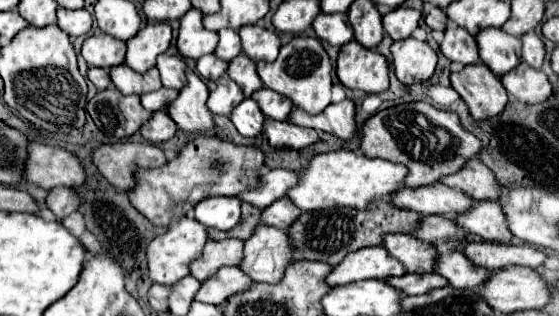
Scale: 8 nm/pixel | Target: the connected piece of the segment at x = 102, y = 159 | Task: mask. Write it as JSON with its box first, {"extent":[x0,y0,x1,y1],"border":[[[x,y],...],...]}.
{"extent":[92,143,166,189],"border":[[[106,143],[94,149],[92,161],[116,189],[130,189],[134,185],[132,167],[160,167],[166,163],[164,153],[152,143]]]}

